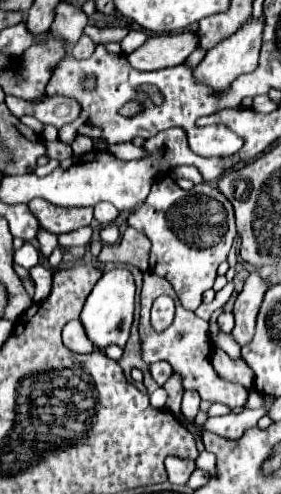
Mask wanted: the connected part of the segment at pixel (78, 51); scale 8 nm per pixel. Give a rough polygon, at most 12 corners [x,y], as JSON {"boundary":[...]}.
{"boundary":[[83,34],[71,48],[71,56],[89,58],[95,48],[93,40]]}

